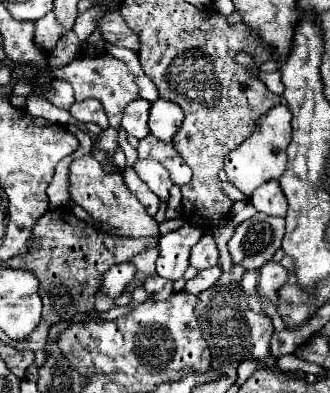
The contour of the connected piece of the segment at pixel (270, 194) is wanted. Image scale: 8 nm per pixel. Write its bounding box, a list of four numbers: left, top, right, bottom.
[251,180,287,216]

